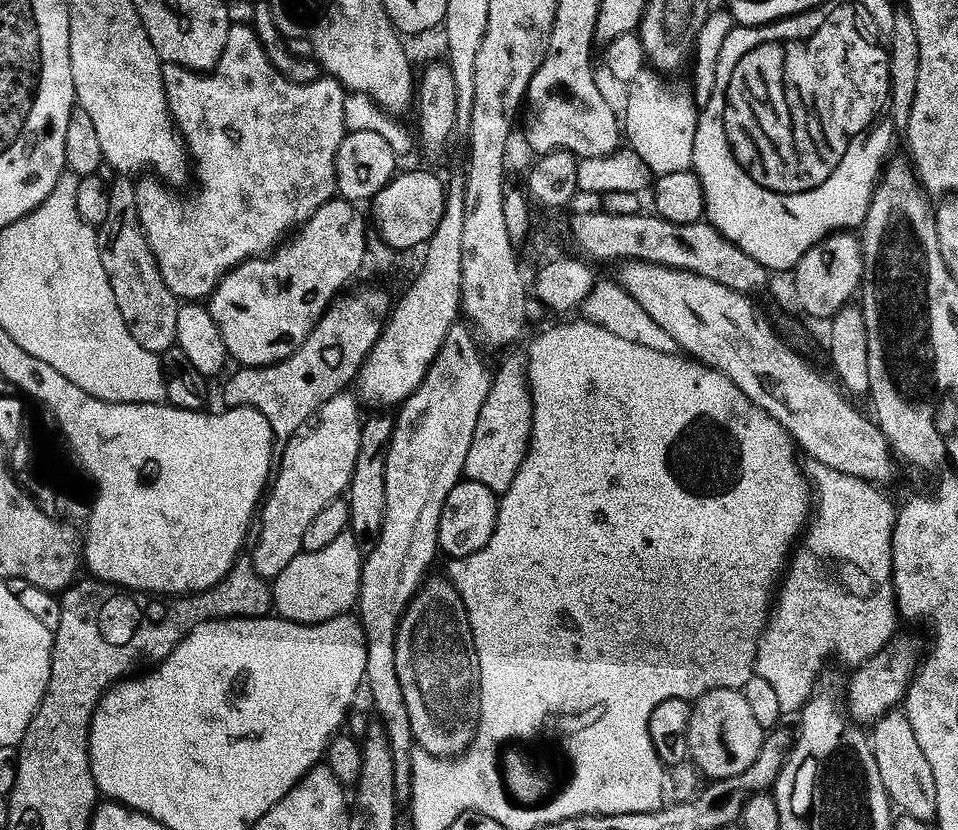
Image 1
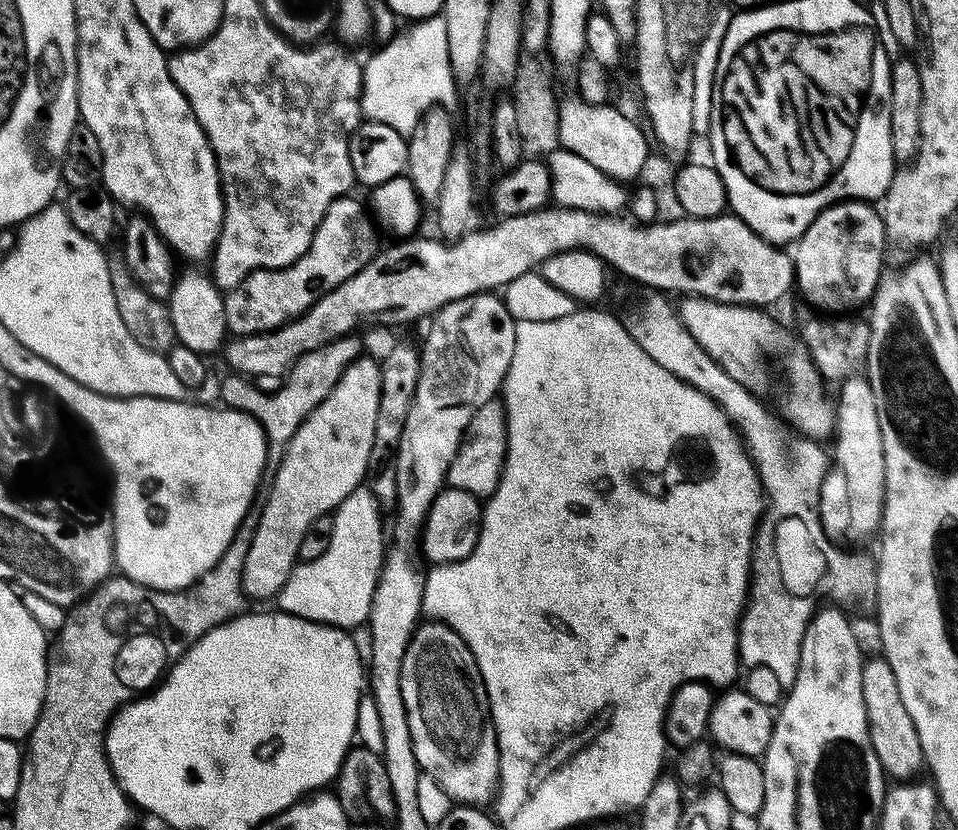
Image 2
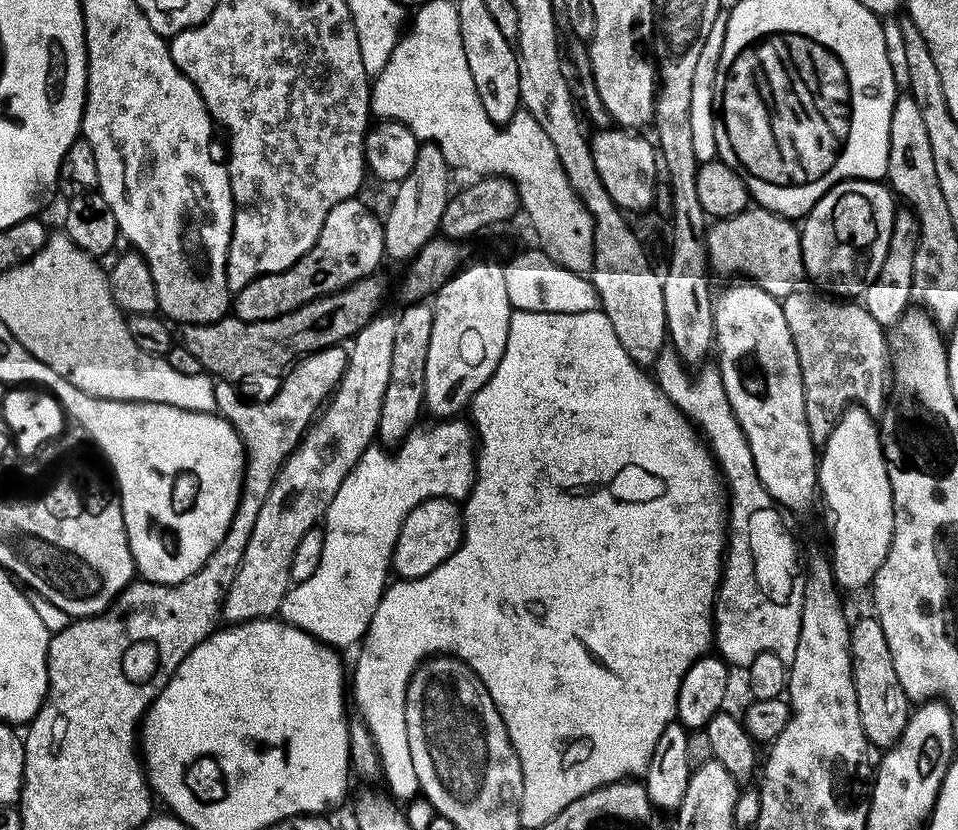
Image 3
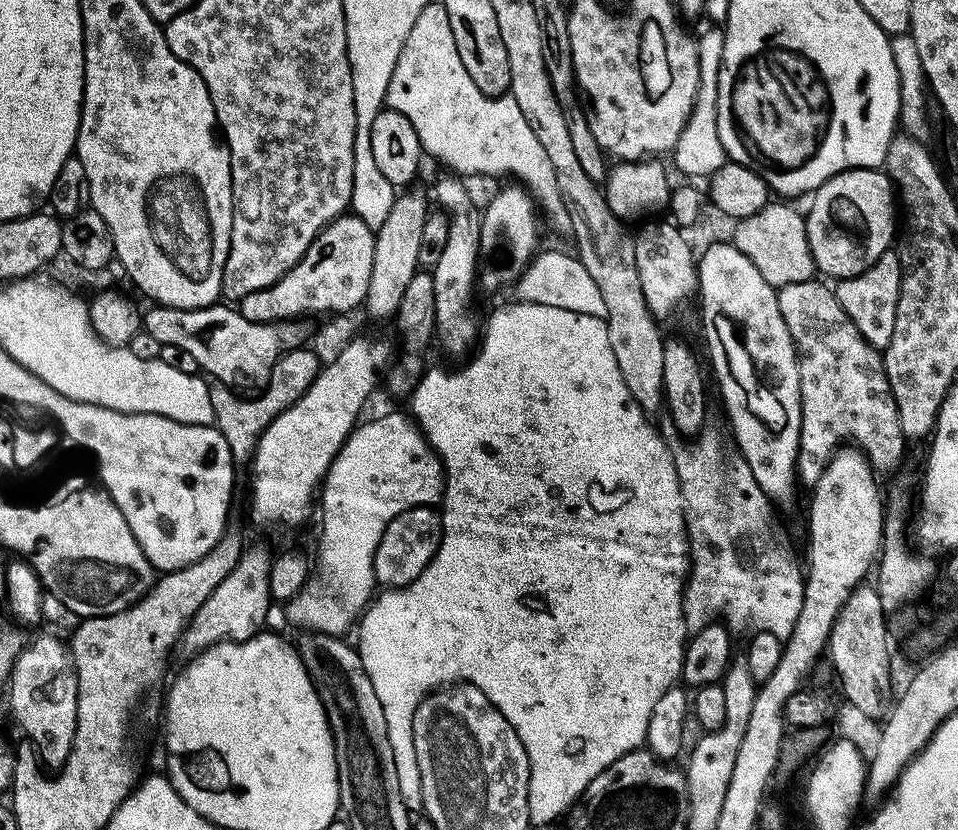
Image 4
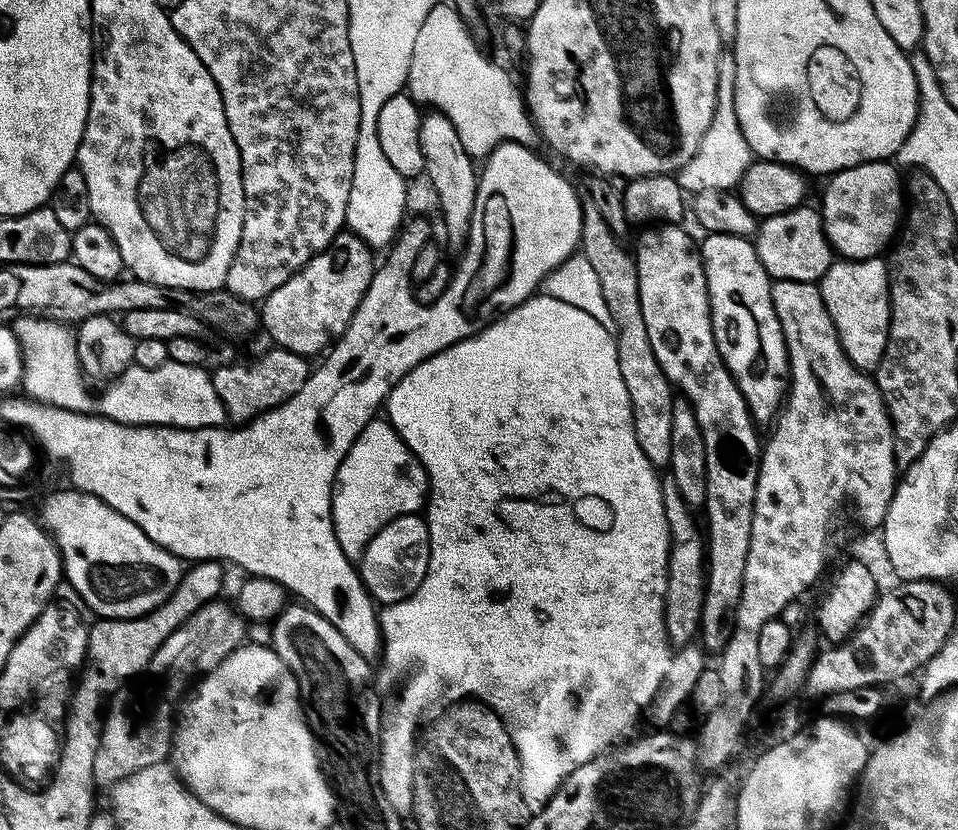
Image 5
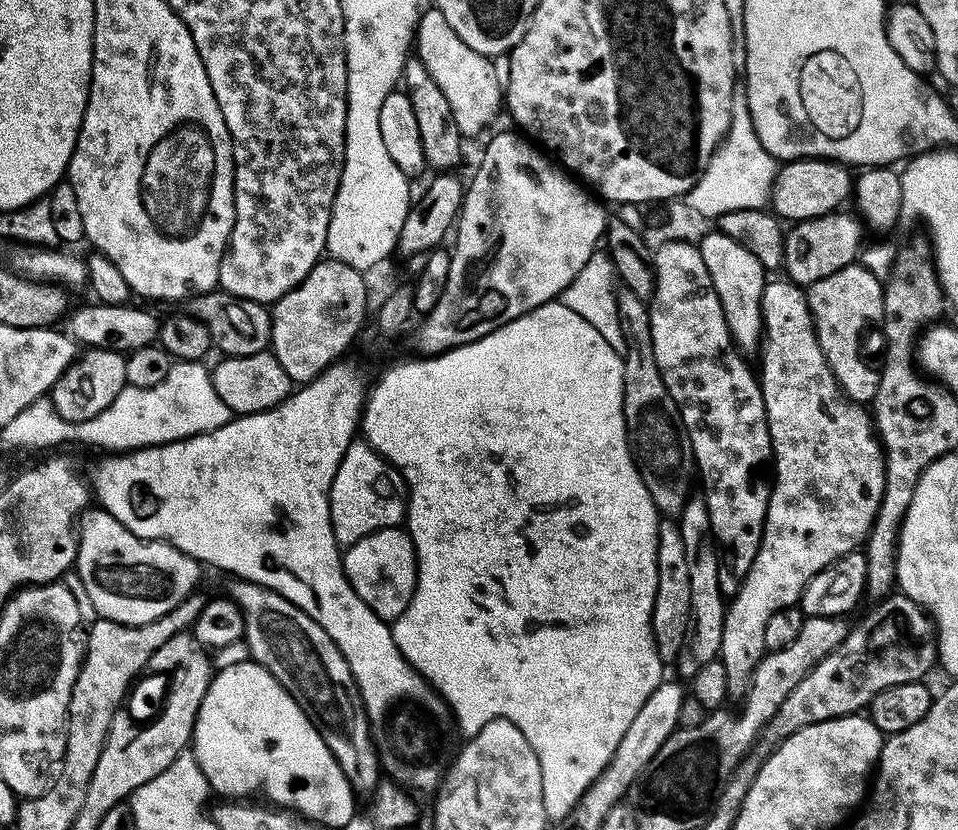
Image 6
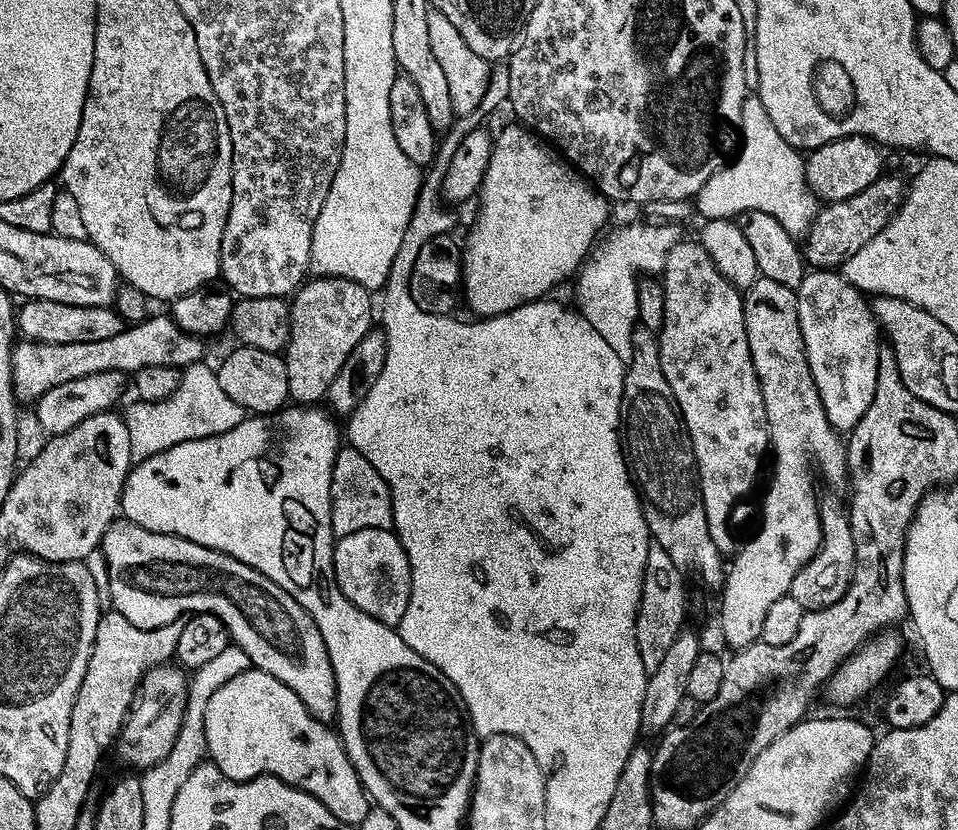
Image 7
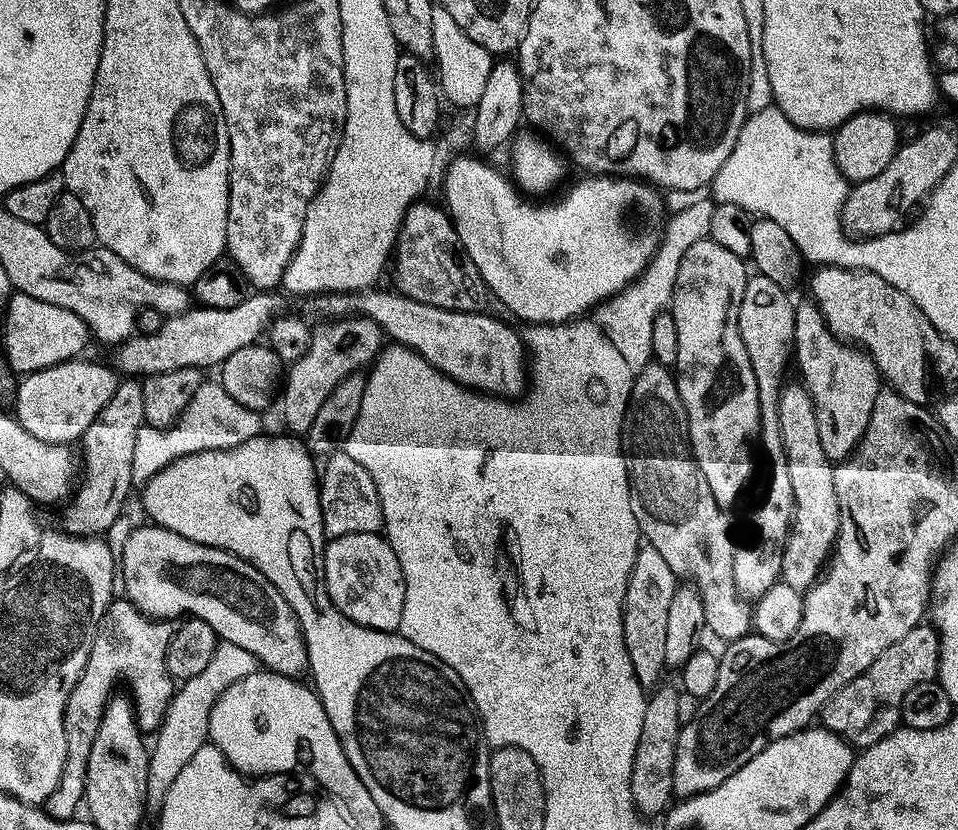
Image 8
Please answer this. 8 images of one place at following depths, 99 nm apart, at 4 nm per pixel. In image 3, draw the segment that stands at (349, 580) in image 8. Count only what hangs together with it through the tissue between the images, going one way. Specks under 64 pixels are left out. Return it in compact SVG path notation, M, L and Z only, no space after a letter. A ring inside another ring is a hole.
M430 498L418 506L414 506L414 510L410 510L410 514L406 514L406 518L402 522L402 530L398 534L398 542L392 551L391 571L395 575L397 572L400 580L422 578L426 574L430 574L430 570L434 570L442 562L446 562L446 558L450 558L450 554L454 554L454 550L458 550L458 546L463 540L464 518L461 505L457 501L446 498Z

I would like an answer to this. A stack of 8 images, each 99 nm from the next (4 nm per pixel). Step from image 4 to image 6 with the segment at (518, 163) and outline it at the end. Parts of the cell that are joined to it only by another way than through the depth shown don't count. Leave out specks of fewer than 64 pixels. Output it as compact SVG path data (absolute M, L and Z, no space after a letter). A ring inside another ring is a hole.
M428 6L421 11L420 23L416 26L414 48L418 58L430 70L430 76L446 94L450 110L458 122L461 133L480 132L502 108L502 80L496 77L496 68L491 59L475 52L450 28L450 22L437 8Z

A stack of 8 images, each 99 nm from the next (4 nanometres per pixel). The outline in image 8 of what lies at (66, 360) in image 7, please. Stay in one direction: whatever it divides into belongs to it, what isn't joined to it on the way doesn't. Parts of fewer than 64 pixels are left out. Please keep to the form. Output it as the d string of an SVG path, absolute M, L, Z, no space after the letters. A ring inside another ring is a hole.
M256 290L245 300L238 302L238 306L193 306L182 314L167 317L157 333L145 336L133 334L115 349L115 371L128 378L143 378L166 374L166 370L215 369L226 358L230 358L234 350L242 350L242 346L257 343L267 333L272 321L285 311L285 297L275 296L276 294L272 290Z

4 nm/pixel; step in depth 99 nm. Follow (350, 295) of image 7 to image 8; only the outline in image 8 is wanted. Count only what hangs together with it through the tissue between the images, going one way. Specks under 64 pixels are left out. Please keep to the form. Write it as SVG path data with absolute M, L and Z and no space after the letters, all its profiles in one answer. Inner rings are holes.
M359 314L351 318L336 318L331 322L320 323L324 324L315 325L312 328L312 341L306 354L302 354L302 358L292 363L282 380L282 395L279 397L278 405L280 404L280 412L284 415L284 424L288 427L285 429L292 434L308 433L310 426L314 426L314 418L318 415L318 409L322 407L322 402L330 398L334 386L338 386L342 378L367 369L380 355L386 344L386 336L379 325Z

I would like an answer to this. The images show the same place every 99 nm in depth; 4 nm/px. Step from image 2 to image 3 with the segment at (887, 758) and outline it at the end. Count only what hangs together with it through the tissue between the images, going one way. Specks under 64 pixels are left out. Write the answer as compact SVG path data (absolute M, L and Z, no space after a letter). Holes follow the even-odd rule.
M868 614L851 625L852 629L852 673L854 674L854 694L858 694L858 718L862 722L864 735L869 745L887 750L895 744L897 738L906 730L906 722L910 715L910 701L902 690L902 682L898 682L898 674L894 671L894 658L890 658L890 646L886 646L886 634L882 634L882 626L875 615Z

